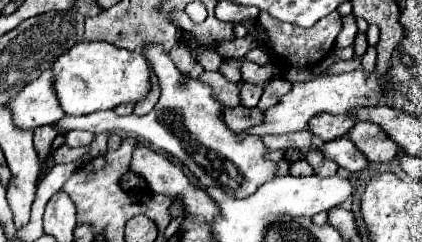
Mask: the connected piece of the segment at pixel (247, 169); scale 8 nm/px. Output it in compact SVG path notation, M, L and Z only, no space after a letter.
M149 42L141 48L141 54L149 60L155 76L159 78L161 98L157 106L145 116L117 116L113 110L93 112L85 116L63 116L57 124L57 130L87 130L91 134L99 132L129 132L133 138L147 140L153 148L163 150L175 156L183 166L187 166L199 180L203 188L217 186L231 196L243 198L253 194L261 184L277 178L277 162L269 160L267 146L259 136L245 136L237 140L223 120L225 106L215 98L209 84L181 72L171 56L165 52L161 42Z

